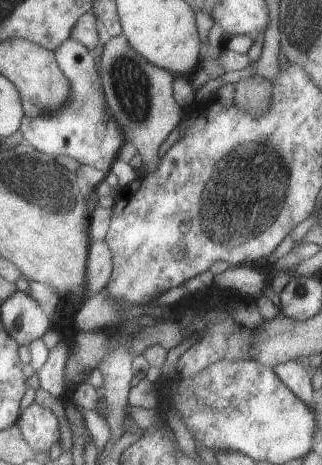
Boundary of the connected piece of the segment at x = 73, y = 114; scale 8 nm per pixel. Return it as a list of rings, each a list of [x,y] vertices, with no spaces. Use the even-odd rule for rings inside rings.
[[[72,37],[62,42],[54,50],[54,58],[56,58],[62,74],[70,82],[72,94],[66,100],[66,104],[60,110],[56,110],[54,114],[36,116],[36,118],[24,116],[19,130],[24,139],[36,150],[48,154],[48,156],[68,155],[80,164],[92,166],[108,174],[110,166],[114,160],[118,159],[120,148],[126,140],[124,140],[124,132],[122,132],[120,124],[112,116],[110,106],[106,101],[95,58],[91,55],[89,48]]]

